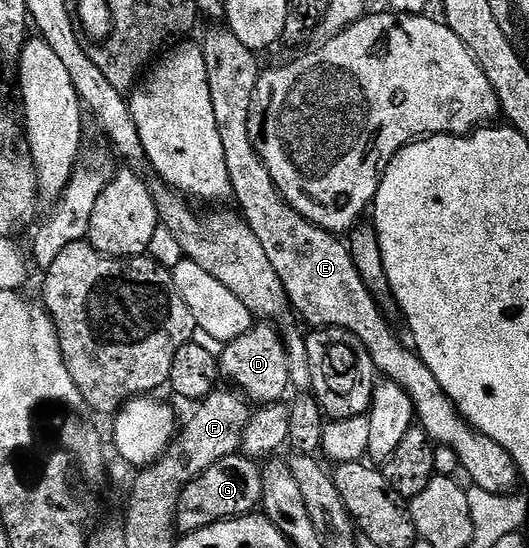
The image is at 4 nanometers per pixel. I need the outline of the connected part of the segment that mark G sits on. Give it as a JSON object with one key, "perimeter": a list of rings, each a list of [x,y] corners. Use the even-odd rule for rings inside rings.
{"perimeter":[[[242,453],[225,457],[217,465],[205,469],[205,473],[189,481],[175,503],[175,526],[180,532],[200,531],[223,519],[250,515],[262,504],[260,464]]]}

